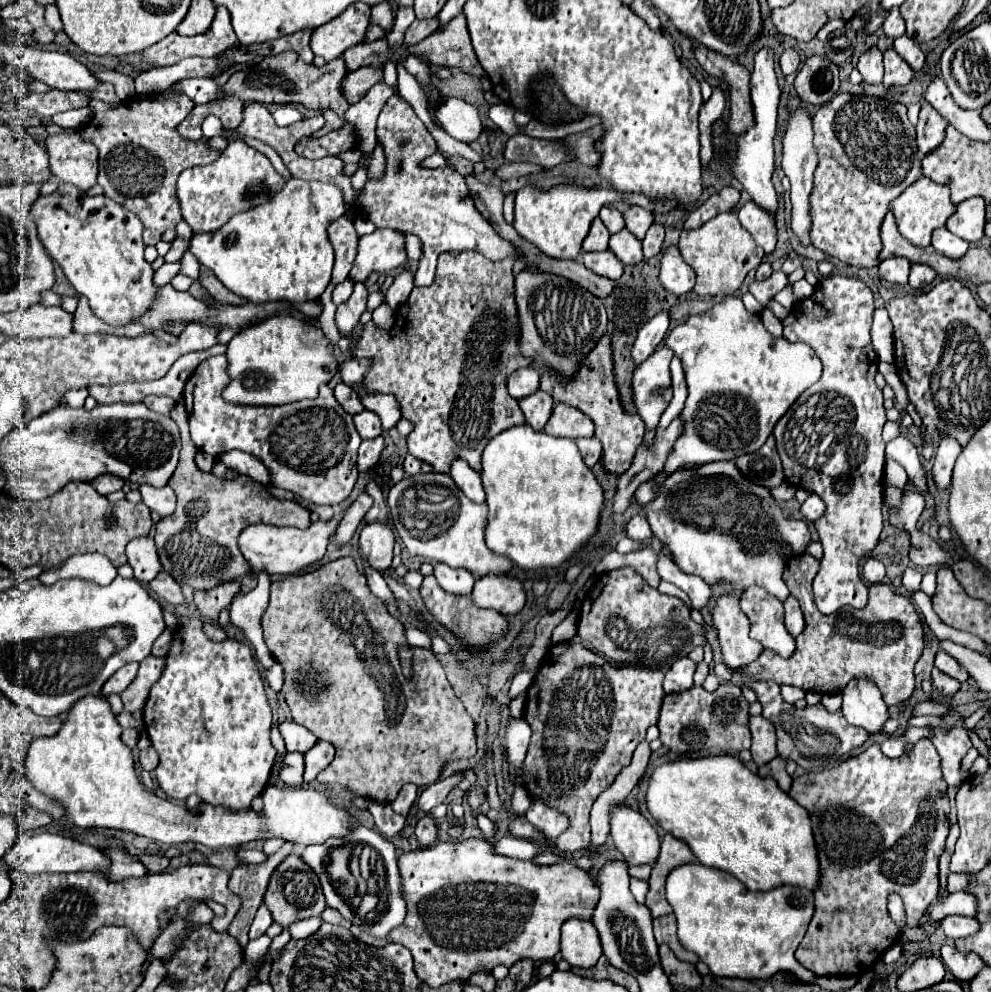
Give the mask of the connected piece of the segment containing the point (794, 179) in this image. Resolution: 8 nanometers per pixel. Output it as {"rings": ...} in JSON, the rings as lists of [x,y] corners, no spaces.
{"rings":[[[798,107],[788,123],[786,135],[782,139],[784,143],[784,157],[782,157],[782,169],[786,177],[790,179],[790,201],[792,201],[792,221],[790,227],[800,243],[810,243],[810,193],[814,183],[814,169],[818,165],[818,155],[814,149],[814,129],[812,129],[812,117],[806,107]]]}

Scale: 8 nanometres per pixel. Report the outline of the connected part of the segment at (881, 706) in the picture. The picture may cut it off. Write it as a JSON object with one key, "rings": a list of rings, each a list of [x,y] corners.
{"rings":[[[856,679],[846,685],[841,696],[841,710],[850,725],[862,727],[868,733],[882,733],[890,715],[886,703],[882,701],[882,693],[874,683]]]}

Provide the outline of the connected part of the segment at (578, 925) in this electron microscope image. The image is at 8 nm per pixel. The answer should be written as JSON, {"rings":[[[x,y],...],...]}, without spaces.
{"rings":[[[570,919],[562,925],[560,955],[572,967],[592,967],[600,959],[602,945],[592,921]]]}

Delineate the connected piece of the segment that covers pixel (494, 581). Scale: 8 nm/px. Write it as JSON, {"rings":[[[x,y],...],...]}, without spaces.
{"rings":[[[484,575],[476,581],[472,591],[472,601],[478,607],[494,609],[502,615],[514,615],[522,611],[526,603],[526,591],[522,583],[508,575]]]}

